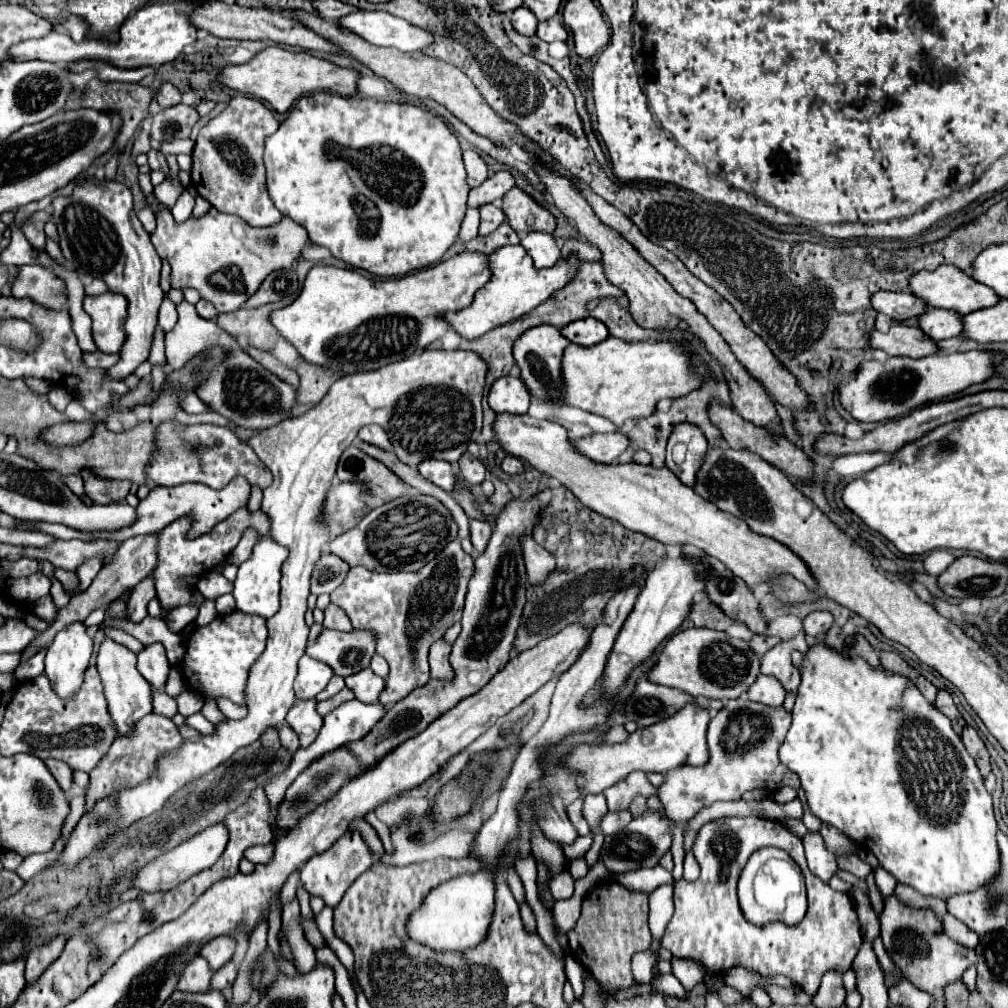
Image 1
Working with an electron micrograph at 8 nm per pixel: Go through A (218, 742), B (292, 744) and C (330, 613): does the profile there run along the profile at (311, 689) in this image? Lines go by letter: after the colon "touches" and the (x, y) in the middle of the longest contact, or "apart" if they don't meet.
A: touches (295, 676)
B: apart
C: apart

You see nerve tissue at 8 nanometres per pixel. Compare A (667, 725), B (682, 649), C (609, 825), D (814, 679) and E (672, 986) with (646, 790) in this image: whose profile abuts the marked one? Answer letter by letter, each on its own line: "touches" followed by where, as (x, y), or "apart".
A: touches (624, 777)
B: apart
C: touches (618, 811)
D: apart
E: apart

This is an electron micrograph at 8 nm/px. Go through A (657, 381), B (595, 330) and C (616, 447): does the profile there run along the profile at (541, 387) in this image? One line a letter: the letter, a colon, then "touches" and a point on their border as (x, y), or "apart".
A: touches (560, 372)
B: touches (564, 335)
C: apart

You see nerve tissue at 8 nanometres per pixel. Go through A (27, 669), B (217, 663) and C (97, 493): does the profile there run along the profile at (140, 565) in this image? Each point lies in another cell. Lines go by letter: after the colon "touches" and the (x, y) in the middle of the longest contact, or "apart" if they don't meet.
A: touches (34, 654)
B: apart
C: apart

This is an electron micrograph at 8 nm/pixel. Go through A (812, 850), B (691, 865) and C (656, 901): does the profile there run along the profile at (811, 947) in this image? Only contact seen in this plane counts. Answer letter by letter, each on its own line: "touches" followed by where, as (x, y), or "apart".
A: touches (807, 864)
B: touches (699, 868)
C: touches (673, 911)

